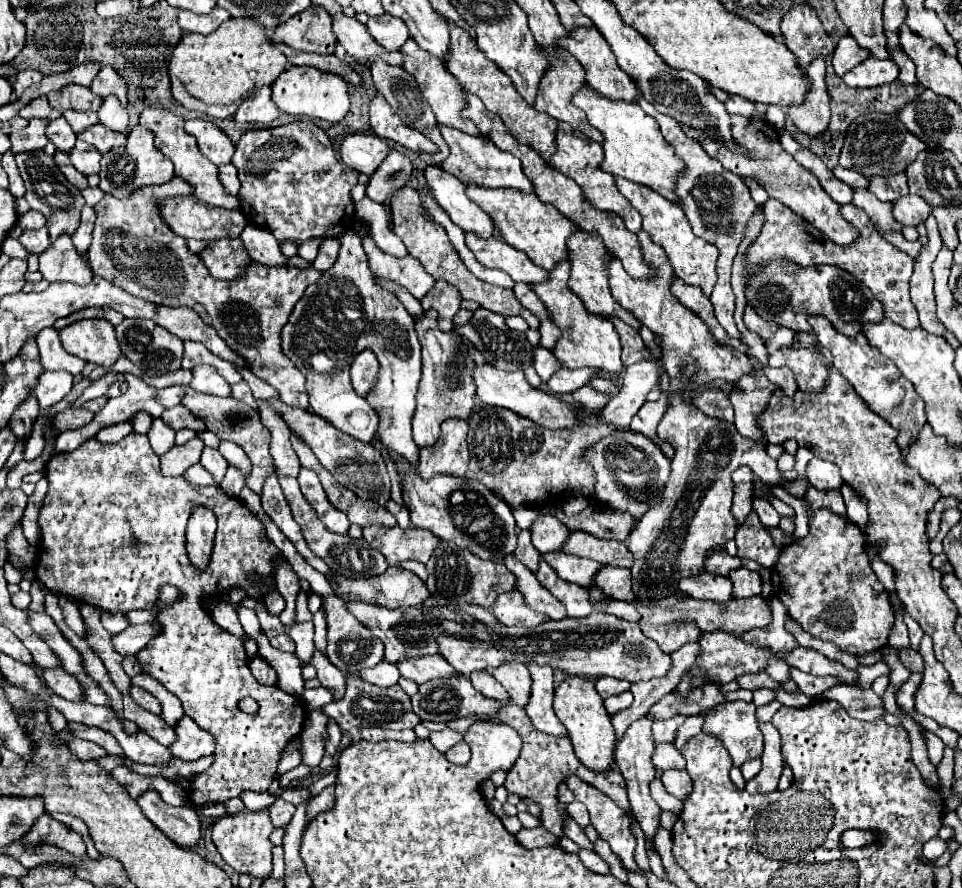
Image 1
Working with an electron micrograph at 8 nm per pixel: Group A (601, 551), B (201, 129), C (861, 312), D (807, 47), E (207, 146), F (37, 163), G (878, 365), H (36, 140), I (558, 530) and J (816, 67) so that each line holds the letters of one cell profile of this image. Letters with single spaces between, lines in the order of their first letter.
A
B E
C
D
F
G
H
I
J

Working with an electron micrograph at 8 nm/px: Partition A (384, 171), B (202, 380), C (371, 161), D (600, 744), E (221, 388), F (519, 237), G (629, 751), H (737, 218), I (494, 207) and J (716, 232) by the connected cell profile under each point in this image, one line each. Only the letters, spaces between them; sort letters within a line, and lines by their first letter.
A
B E
C
D
F I
G
H J

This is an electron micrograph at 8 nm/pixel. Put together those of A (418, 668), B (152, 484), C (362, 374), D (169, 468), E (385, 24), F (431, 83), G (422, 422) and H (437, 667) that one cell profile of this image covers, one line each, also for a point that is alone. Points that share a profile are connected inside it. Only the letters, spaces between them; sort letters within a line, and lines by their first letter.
A H
B
C
D
E
F
G

